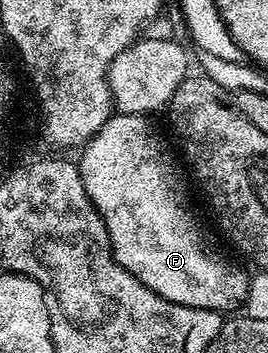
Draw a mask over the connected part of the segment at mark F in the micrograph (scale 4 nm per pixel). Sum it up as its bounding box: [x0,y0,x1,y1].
[79,112,250,315]

